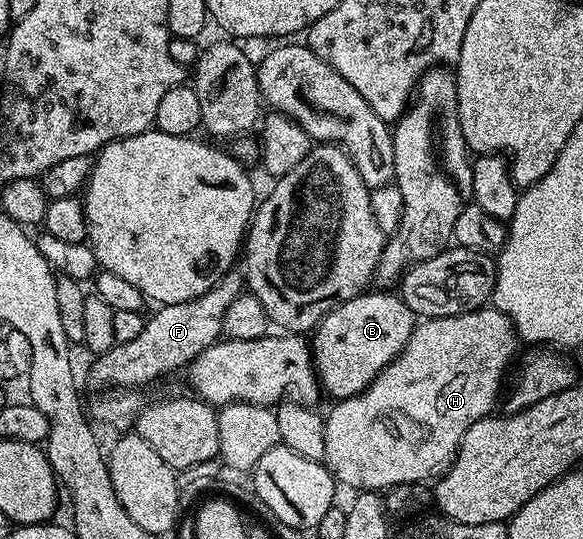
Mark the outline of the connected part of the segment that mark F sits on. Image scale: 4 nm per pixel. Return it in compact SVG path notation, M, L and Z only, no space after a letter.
M229 272L202 296L182 304L160 306L153 318L144 323L142 333L134 340L117 342L110 352L99 355L92 366L92 382L97 388L141 388L147 382L164 378L175 370L191 366L202 351L213 346L222 334L222 316L234 296L245 293L243 273Z

